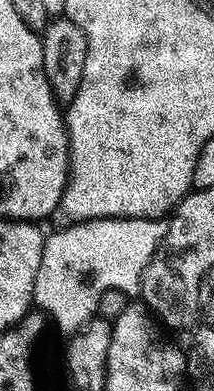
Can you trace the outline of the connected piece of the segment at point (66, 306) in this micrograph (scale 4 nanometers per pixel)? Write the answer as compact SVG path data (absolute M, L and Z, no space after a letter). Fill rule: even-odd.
M102 217L68 226L68 229L46 234L41 251L41 267L37 267L37 279L33 283L34 304L41 305L51 315L63 335L77 333L86 321L98 314L99 300L105 291L119 289L128 295L140 292L143 272L163 241L167 221L153 217Z

